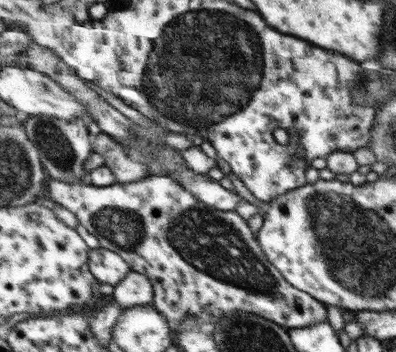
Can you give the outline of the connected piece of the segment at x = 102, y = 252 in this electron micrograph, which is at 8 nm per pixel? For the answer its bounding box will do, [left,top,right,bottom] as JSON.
[91,247,133,286]

